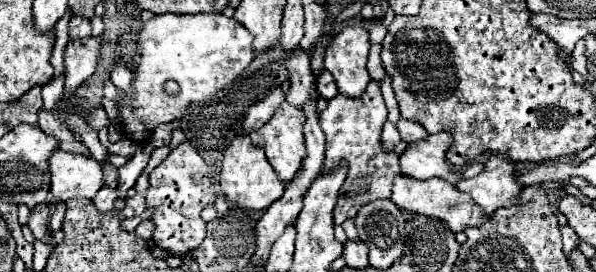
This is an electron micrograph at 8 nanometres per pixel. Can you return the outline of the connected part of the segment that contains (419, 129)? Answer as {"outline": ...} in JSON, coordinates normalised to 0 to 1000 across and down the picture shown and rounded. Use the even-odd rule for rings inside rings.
{"outline":[[[669,441],[666,449],[666,471],[669,471],[669,493],[673,493],[673,515],[680,515],[683,529],[696,522],[696,515],[710,515],[716,500],[713,471],[700,449],[690,449],[690,441]]]}

